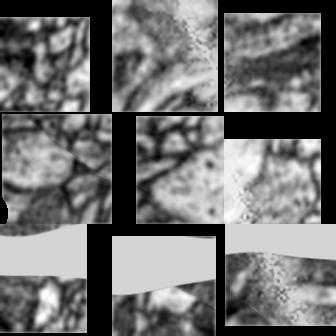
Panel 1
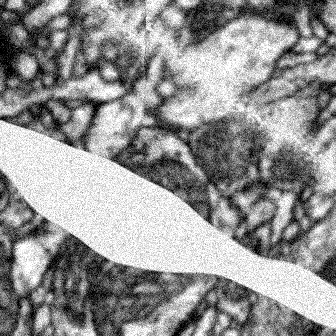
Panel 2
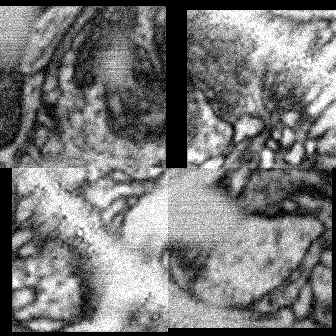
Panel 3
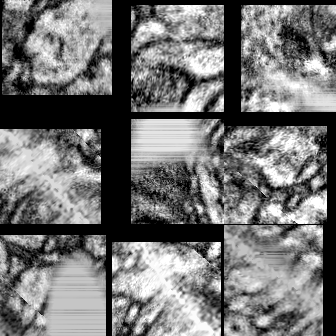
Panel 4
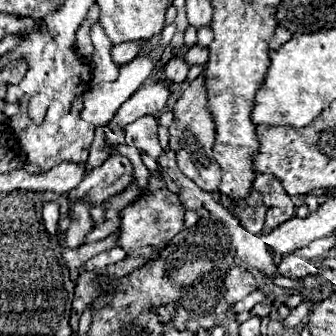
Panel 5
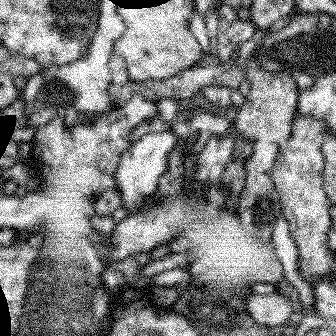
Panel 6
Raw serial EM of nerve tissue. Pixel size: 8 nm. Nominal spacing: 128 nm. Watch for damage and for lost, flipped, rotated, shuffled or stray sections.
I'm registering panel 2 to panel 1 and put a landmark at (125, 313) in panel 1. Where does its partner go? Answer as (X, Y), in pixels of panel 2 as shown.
(79, 272)

